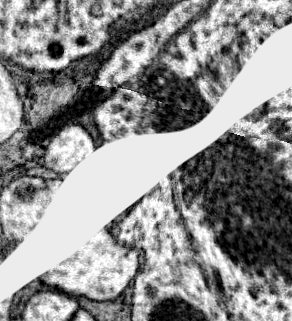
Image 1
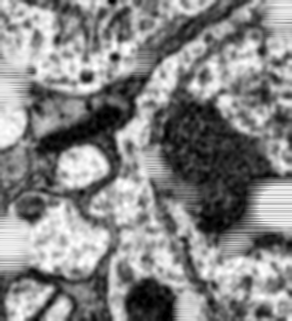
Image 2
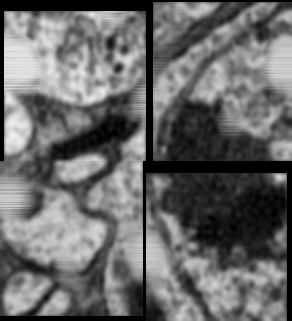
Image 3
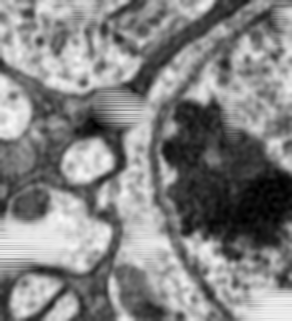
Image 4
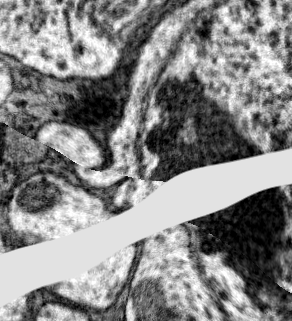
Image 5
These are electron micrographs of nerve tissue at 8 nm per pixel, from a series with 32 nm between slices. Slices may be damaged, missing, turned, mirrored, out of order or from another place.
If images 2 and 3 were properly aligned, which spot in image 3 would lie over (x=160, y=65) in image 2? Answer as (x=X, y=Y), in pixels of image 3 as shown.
(x=166, y=67)

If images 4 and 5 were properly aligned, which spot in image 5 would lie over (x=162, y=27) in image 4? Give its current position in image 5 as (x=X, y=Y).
(x=139, y=5)

